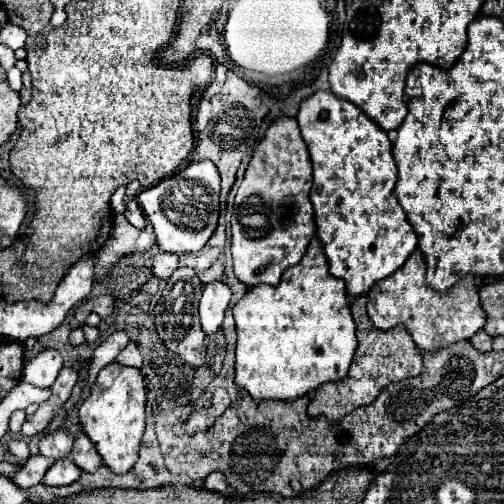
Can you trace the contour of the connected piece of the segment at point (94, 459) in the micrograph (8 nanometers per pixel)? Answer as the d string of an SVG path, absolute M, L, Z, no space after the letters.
M80 432L80 434L76 436L74 448L72 448L72 452L70 452L70 458L72 458L72 462L74 462L80 470L84 470L84 472L96 472L96 470L100 468L100 464L102 464L100 454L96 452L94 444L90 442L90 438L88 438L84 432Z

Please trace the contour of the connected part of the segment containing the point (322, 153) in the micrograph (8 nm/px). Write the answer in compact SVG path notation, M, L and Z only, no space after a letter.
M316 90L312 96L300 102L298 124L314 164L314 184L310 190L310 200L314 204L314 220L318 236L324 244L324 252L328 256L330 272L332 276L346 282L346 290L350 296L362 296L378 280L396 272L418 244L418 238L410 222L406 220L406 212L400 208L392 192L398 176L392 158L392 142L388 134L360 108L356 108L348 100L338 98L330 90Z

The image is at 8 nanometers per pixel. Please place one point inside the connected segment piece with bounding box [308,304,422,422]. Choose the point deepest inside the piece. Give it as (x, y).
(382, 356)

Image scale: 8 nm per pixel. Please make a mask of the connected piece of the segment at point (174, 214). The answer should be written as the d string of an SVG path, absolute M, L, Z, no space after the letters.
M210 160L188 164L182 172L146 188L138 194L138 202L154 226L160 250L174 254L198 252L206 246L218 226L220 214L220 174Z

